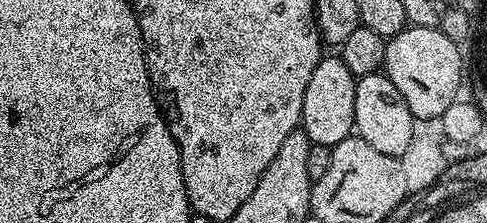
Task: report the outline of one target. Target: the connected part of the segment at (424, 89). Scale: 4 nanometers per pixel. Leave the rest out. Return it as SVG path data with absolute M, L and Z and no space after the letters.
M407 25L400 33L396 33L386 44L386 61L384 73L396 85L400 97L414 114L415 120L437 120L459 98L458 90L462 87L462 55L458 47L438 27L411 27Z

